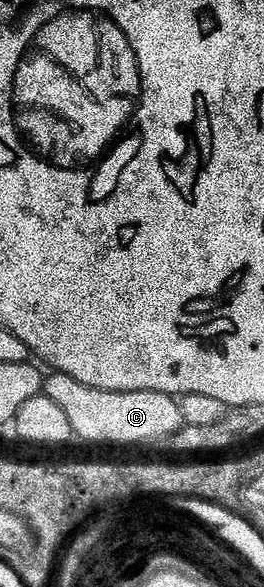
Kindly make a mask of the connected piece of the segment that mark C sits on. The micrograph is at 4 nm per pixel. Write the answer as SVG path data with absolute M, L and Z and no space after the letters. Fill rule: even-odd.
M52 373L45 378L43 395L50 397L70 421L70 429L77 440L85 439L88 443L152 443L155 439L171 440L184 427L184 418L180 408L180 399L158 393L157 391L107 391L82 385L66 373Z

